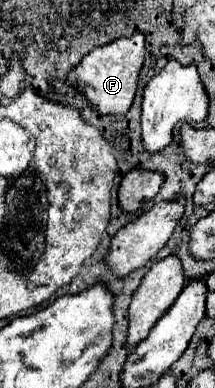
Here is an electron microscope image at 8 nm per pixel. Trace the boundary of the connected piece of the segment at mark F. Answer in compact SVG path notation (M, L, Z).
M134 33L128 39L116 39L108 45L92 49L84 59L66 75L66 83L76 87L78 91L84 93L84 97L92 103L92 107L100 115L124 115L136 93L138 85L138 73L144 61L144 35Z

